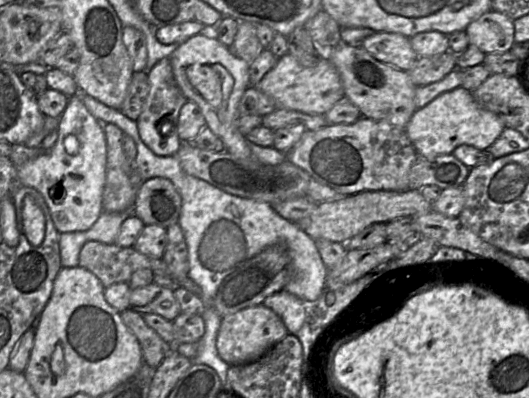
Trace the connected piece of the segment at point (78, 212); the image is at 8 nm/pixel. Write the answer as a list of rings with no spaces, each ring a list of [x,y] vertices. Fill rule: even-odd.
[[[77,94],[73,95],[59,117],[58,137],[55,144],[45,153],[17,166],[20,182],[24,186],[36,189],[42,195],[59,233],[87,231],[103,211],[102,196],[106,184],[107,166],[107,142],[103,125],[90,114],[81,98]]]

